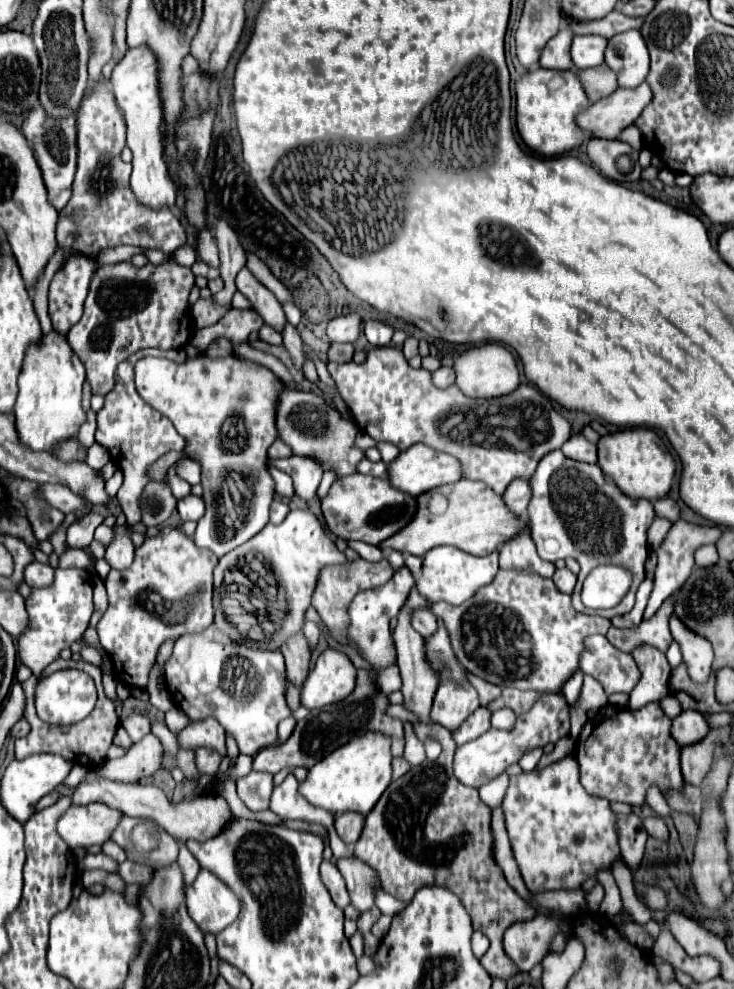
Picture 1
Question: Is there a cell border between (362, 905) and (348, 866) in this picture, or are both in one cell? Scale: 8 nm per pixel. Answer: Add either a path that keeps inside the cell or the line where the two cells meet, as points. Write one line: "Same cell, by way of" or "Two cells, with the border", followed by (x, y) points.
Same cell, by way of (358, 875)

